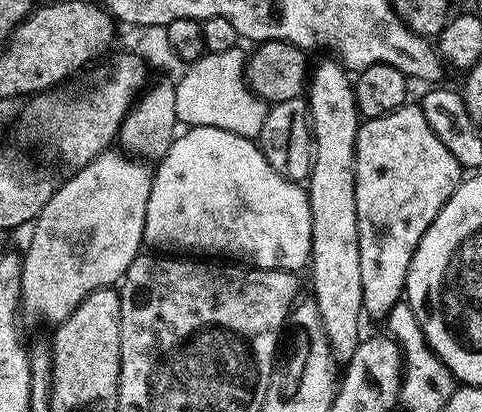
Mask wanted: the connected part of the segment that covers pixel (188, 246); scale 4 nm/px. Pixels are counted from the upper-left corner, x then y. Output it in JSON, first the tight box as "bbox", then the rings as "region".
{"bbox":[142,126,312,274],"region":[[[200,126],[198,128],[187,127],[186,132],[183,134],[175,135],[173,142],[170,144],[170,149],[166,152],[165,156],[161,160],[157,161],[156,167],[153,169],[152,175],[154,181],[152,182],[152,190],[148,194],[148,214],[144,218],[144,234],[142,235],[143,241],[147,245],[150,244],[151,249],[157,250],[162,254],[193,254],[198,258],[229,258],[234,262],[245,262],[247,265],[256,268],[279,268],[281,272],[293,272],[295,274],[301,273],[309,265],[310,262],[310,251],[312,250],[312,210],[310,209],[310,193],[299,181],[289,180],[284,178],[280,174],[276,174],[276,170],[272,170],[272,166],[268,166],[268,160],[264,158],[261,148],[258,147],[257,143],[251,137],[241,136],[240,134],[232,134],[228,130],[220,130],[216,126]]]}

